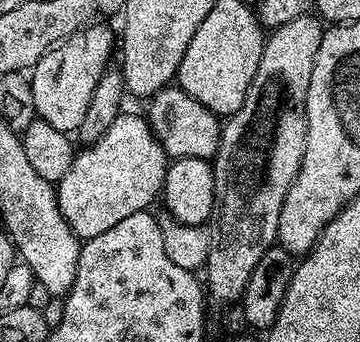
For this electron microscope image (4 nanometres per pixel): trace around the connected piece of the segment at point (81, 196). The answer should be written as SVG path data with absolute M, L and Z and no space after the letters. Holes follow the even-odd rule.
M122 114L102 134L100 141L85 147L70 166L70 174L56 188L60 209L72 232L81 241L94 238L122 218L151 209L161 195L170 157L159 136L143 115ZM141 116L141 117L140 117Z

